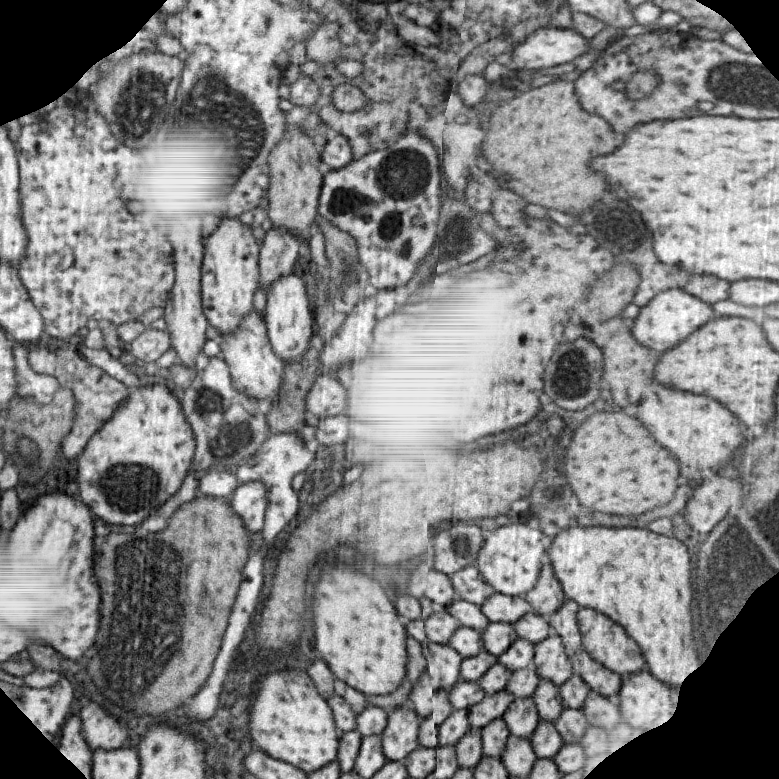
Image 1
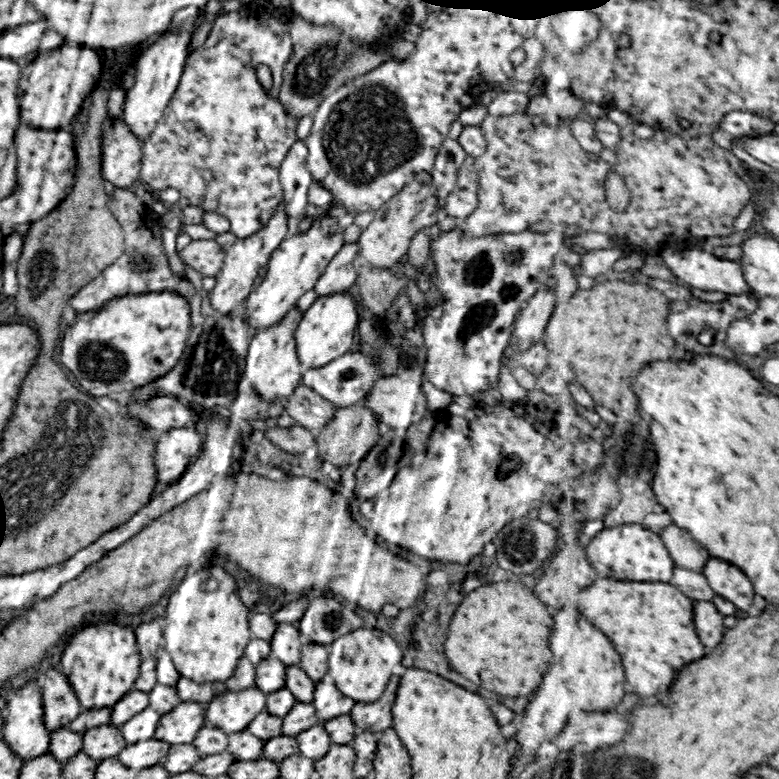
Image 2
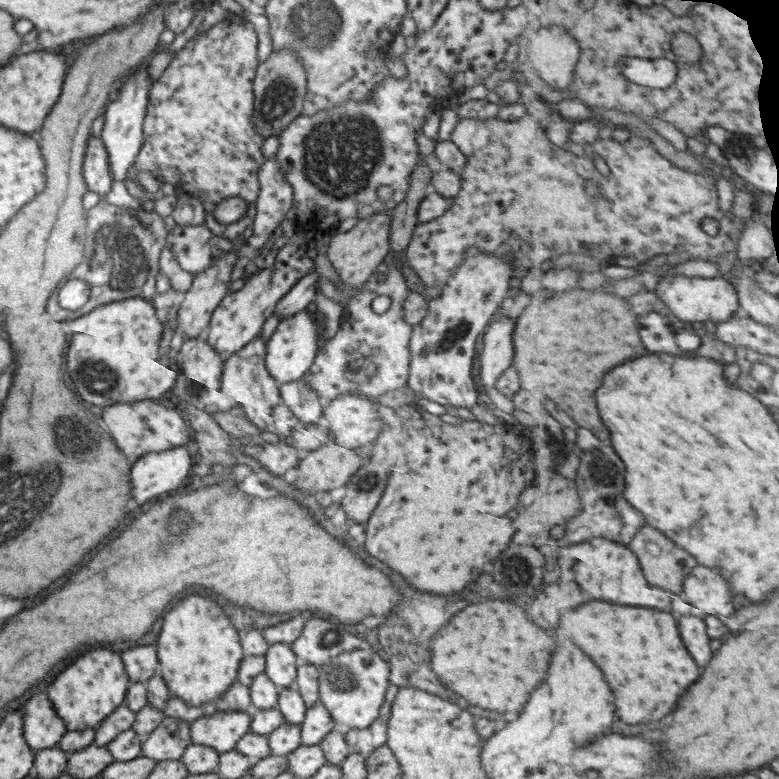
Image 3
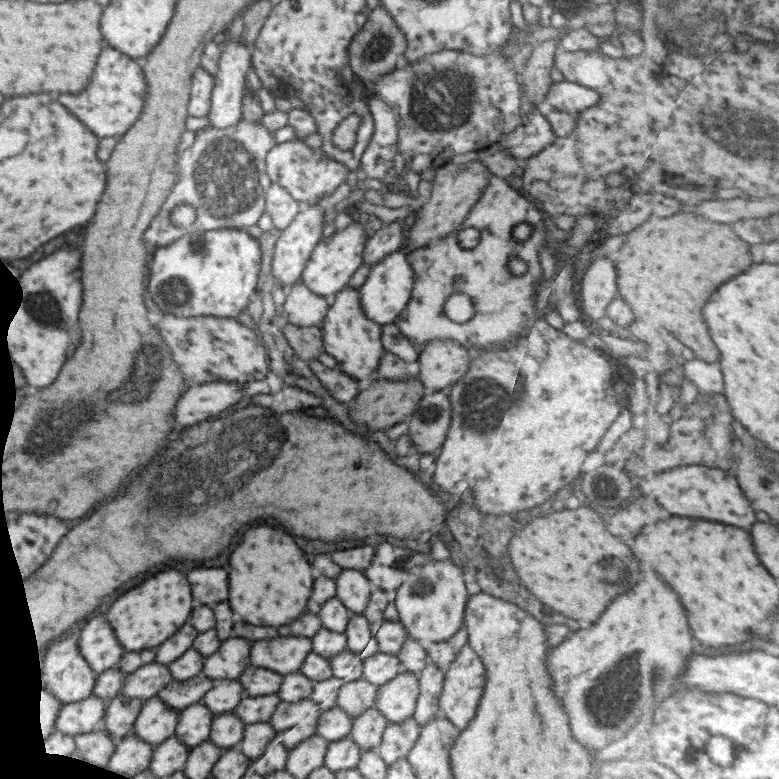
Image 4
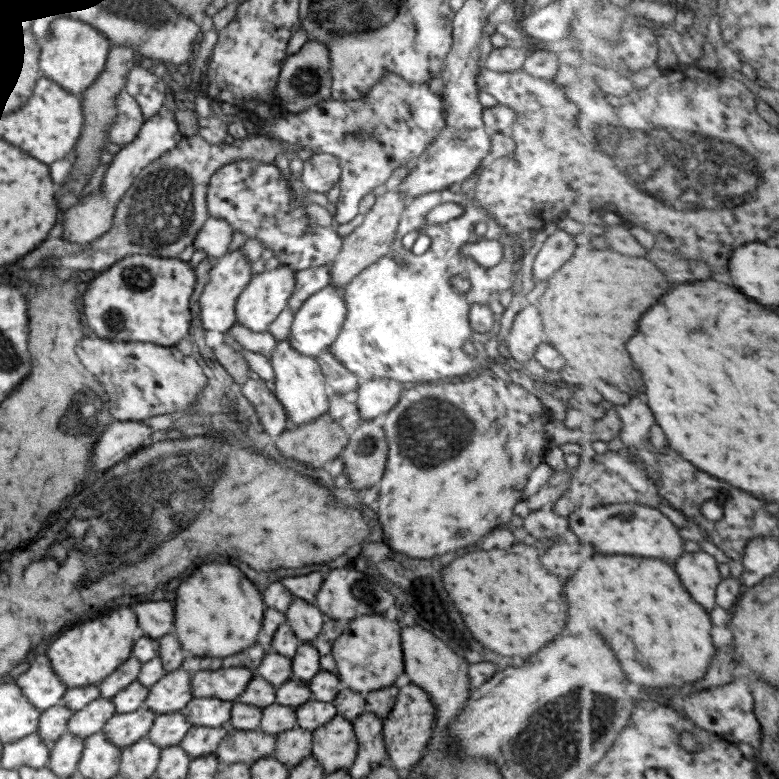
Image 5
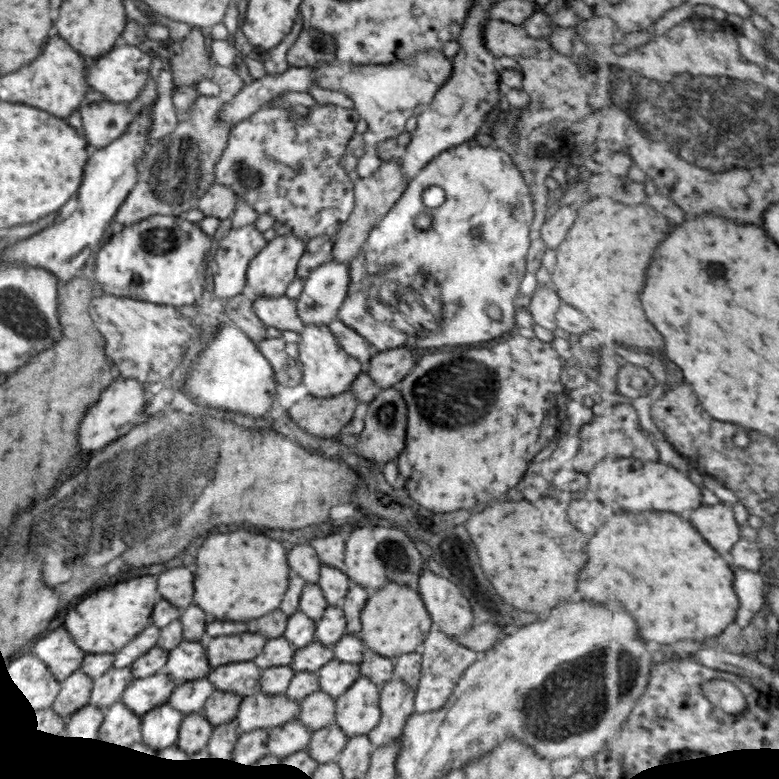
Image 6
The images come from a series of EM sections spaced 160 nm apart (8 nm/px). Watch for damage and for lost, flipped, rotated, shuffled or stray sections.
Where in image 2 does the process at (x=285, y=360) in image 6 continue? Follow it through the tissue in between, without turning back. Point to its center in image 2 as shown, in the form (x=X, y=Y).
(x=295, y=439)

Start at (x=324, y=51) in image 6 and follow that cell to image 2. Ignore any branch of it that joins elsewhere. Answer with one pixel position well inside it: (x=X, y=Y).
(x=322, y=59)

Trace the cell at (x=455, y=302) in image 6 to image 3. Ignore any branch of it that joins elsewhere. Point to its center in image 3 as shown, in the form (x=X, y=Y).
(x=382, y=340)

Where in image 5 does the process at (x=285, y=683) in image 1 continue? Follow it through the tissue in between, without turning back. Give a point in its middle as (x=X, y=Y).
(x=84, y=657)

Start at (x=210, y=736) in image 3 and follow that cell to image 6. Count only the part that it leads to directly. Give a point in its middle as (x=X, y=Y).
(x=240, y=648)

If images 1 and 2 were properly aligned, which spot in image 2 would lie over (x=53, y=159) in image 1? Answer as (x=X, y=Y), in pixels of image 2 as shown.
(x=234, y=45)

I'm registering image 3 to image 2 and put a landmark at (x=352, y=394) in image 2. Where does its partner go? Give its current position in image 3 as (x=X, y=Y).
(x=327, y=398)

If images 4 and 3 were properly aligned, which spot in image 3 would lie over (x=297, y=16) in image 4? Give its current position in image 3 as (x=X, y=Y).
(x=182, y=92)

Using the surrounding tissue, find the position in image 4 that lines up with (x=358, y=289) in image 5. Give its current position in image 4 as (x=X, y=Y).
(x=415, y=269)

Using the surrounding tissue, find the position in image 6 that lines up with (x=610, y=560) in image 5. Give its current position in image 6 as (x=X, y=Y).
(x=634, y=511)

